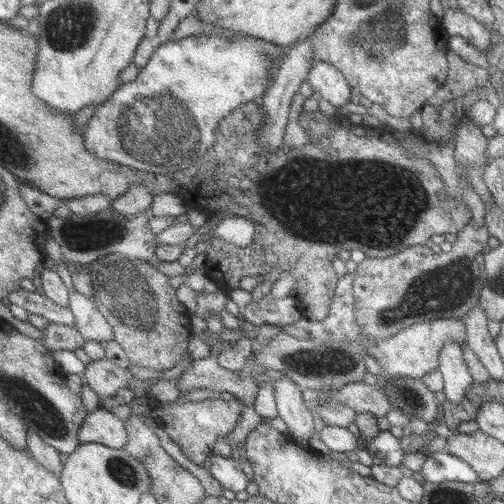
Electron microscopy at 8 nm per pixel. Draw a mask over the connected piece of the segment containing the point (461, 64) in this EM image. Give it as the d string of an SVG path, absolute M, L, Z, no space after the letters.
M447 51L447 79L443 85L427 100L430 106L438 106L449 100L464 97L471 90L483 87L489 82L487 69L467 63L454 51Z

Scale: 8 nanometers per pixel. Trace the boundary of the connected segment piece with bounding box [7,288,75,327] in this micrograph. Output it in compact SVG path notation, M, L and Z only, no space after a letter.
M19 288L7 297L10 303L24 308L30 314L38 314L52 324L69 324L75 326L74 317L68 307L62 307L43 296L40 292L28 292Z

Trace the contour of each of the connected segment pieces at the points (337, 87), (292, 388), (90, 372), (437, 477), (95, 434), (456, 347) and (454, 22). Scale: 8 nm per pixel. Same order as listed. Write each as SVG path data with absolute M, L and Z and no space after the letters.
M313 61L307 74L310 89L321 99L327 100L332 106L342 107L354 100L352 87L345 76L331 64Z
M288 374L282 375L279 380L272 383L278 417L288 426L288 436L293 442L307 444L316 431L316 414L306 406L302 388Z
M103 359L91 361L82 376L84 376L86 386L90 386L98 397L106 400L110 399L118 388L128 388L131 373Z
M444 450L425 458L421 475L424 482L432 484L450 481L470 484L480 481L477 472L469 464Z
M99 408L94 412L88 412L77 437L84 444L96 443L108 448L122 449L127 439L125 421L110 411Z
M446 341L440 350L437 370L444 379L443 392L446 394L447 403L464 401L468 392L475 388L462 356L462 344L464 342L458 344L458 341Z
M446 8L440 23L442 23L444 30L450 37L462 36L474 48L483 53L488 51L490 38L492 38L489 29L477 20L474 20L474 18L464 14L460 9L452 10L451 8Z

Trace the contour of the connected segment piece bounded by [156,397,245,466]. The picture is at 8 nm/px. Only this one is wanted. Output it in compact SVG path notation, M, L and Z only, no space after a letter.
M222 397L207 399L205 401L180 401L162 404L160 420L156 421L170 435L170 438L179 446L184 456L202 466L209 458L216 440L232 432L236 422L241 419L245 403L240 400L224 400Z

